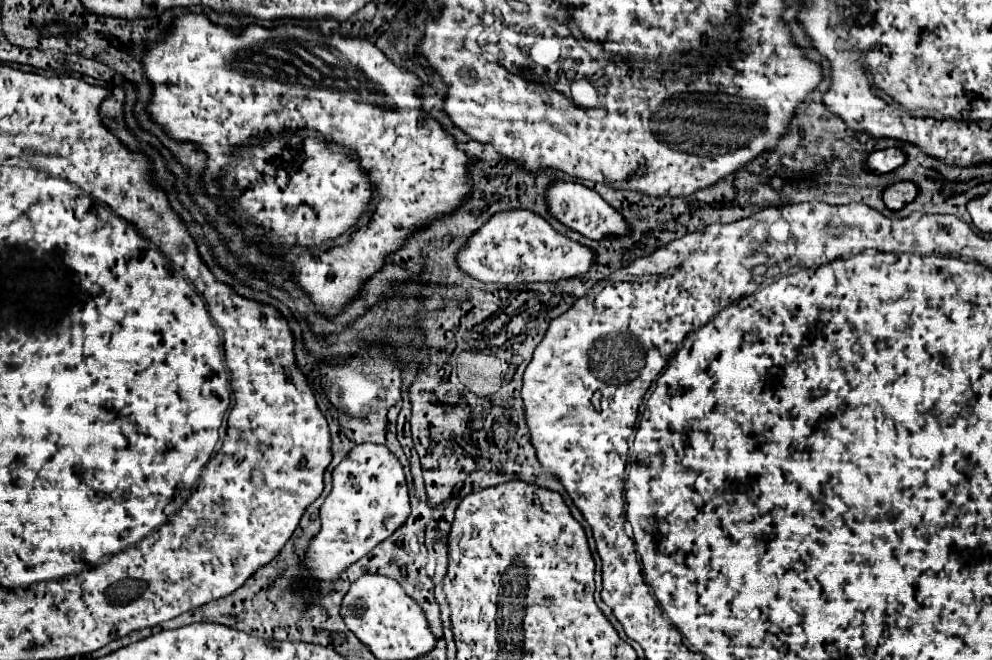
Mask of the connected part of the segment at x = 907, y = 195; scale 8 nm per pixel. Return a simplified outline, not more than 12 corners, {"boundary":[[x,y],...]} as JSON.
{"boundary":[[901,181],[889,185],[883,201],[899,211],[915,201],[919,189],[915,183]]}

